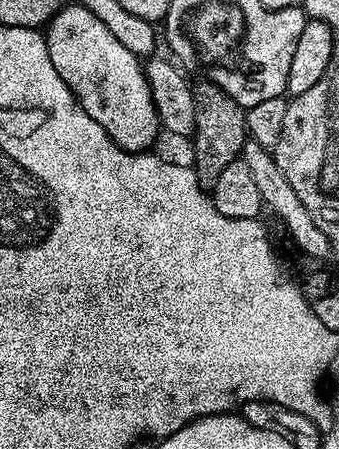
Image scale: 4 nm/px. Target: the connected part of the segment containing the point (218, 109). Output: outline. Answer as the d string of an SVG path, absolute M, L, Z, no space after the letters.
M204 83L194 84L192 91L195 103L195 121L191 144L197 150L193 153L192 168L197 170L197 178L202 183L212 183L219 179L219 175L226 170L229 163L235 163L241 156L244 143L247 140L245 127L245 109L227 91L223 91L218 85Z

